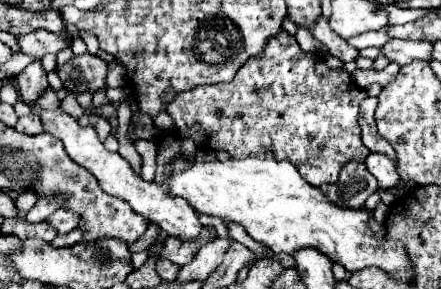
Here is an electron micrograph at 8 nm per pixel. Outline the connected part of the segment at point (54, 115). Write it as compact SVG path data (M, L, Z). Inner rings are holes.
M62 108L58 110L42 110L42 126L48 134L56 136L68 156L84 166L90 174L94 174L94 178L98 180L100 188L112 196L118 196L122 200L126 200L138 214L142 214L144 218L148 218L150 222L158 224L168 236L174 236L174 238L180 238L180 240L186 240L186 242L192 242L198 238L200 230L202 230L202 224L196 216L196 210L192 210L192 206L184 200L184 198L176 198L172 194L168 194L168 190L164 190L162 184L158 182L144 182L134 170L132 166L128 164L128 160L124 160L120 154L114 154L114 152L108 152L104 148L104 144L98 140L96 136L96 130L92 126L80 126L76 122L76 118L68 116L66 112L62 112Z

